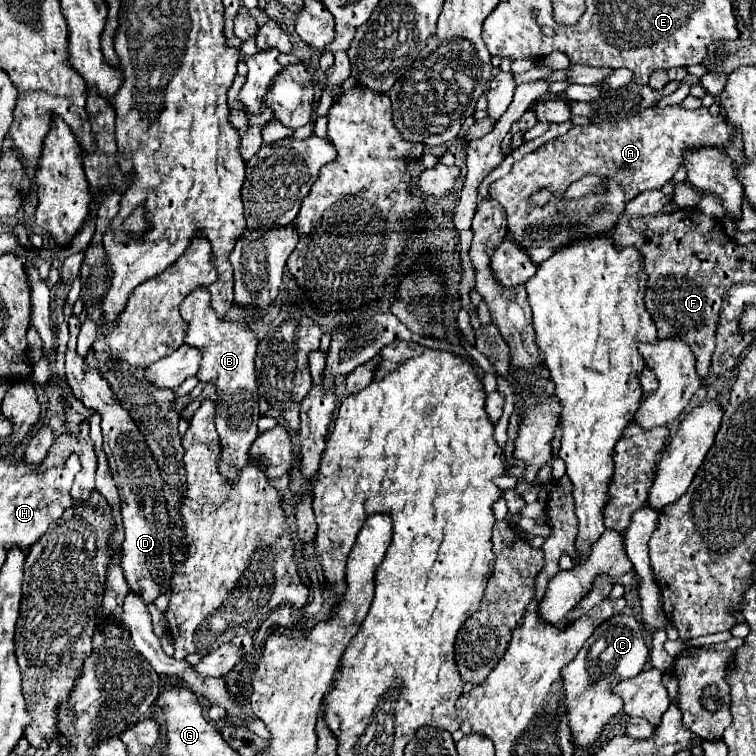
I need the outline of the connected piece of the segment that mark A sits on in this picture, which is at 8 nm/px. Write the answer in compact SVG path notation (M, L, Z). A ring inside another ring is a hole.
M653 106L615 124L605 122L603 126L573 126L565 136L539 146L535 152L529 152L515 162L507 176L489 186L489 196L505 208L513 238L529 252L535 264L541 264L555 252L555 248L569 244L575 238L611 230L623 214L623 206L631 198L639 192L661 188L673 178L679 166L685 164L685 154L689 150L705 146L721 148L729 158L733 158L735 168L747 160L741 130L727 118L713 116L705 106L697 110L685 110L683 106ZM587 174L607 176L609 192L583 200L561 202L569 184ZM541 188L553 190L545 208L537 208L529 200L529 196Z

